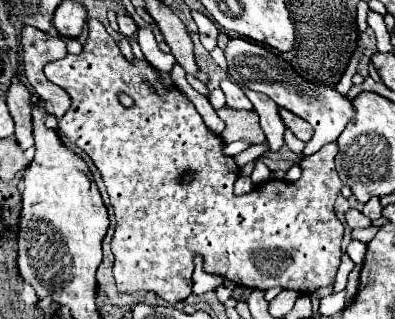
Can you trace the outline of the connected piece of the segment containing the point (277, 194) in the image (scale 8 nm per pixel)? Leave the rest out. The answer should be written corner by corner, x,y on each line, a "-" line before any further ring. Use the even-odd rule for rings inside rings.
89,19
87,21
89,25
89,35
87,35
87,41
83,43
83,49
79,55
65,55
63,59
59,61
51,61
45,65
45,77
59,85
61,89
65,89
71,97
71,107
69,111
59,119
59,133
65,135
71,143
75,143
79,149
83,149
91,161
95,163
95,167
99,169
101,173
101,179
107,187
107,193
109,193
109,201
113,205
113,211
115,211
115,219
117,219
117,227
115,227
115,235
113,235
113,241
111,241
111,251
115,255
115,265
113,265
113,275
115,275
115,281
117,281
117,287
121,293
133,293
133,291
151,291
155,293
157,297
165,299
167,303
177,303
177,301
183,301
189,297
191,293
191,287
193,287
193,255
195,253
201,253
203,255
203,269
207,273
213,273
213,275
221,275
229,281
233,281
235,285
243,285
243,287
249,287
249,289
271,289
271,287
283,287
283,289
297,289
301,293
313,293
321,287
327,287
335,281
335,273
339,269
339,263
341,263
341,237
343,237
343,223
335,217
335,211
333,211
333,203
343,187
343,181
339,179
337,171
335,171
335,155
337,155
337,143
329,143
325,145
321,151
317,151
315,155
311,157
303,157
301,161
301,177
295,181
295,183
287,183
287,181
267,181
259,187
255,187
251,193
247,195
235,195
233,193
233,183
235,183
235,161
233,157
225,155
223,153
223,139
213,133
201,119
201,115
197,113
197,109
193,107
193,103
175,87
167,87
159,81
159,73
147,63
147,61
141,61
141,59
133,59
133,61
127,61
117,43
113,41
113,37
105,31
105,27
97,21
97,19
-
119,93
127,93
135,99
135,107
131,109
125,109
121,103
119,103
-
187,169
193,169
195,175
193,179
187,183
183,181
183,175

